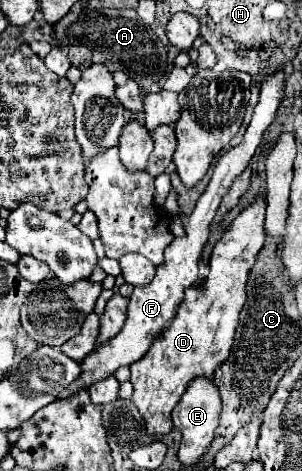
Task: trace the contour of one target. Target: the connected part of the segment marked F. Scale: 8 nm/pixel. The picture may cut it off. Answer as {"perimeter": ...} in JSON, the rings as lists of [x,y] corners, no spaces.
{"perimeter":[[[276,72],[272,74],[270,78],[266,78],[266,82],[262,84],[262,90],[260,90],[260,100],[254,108],[254,114],[252,114],[252,122],[250,126],[246,128],[246,134],[244,134],[244,140],[230,148],[216,164],[214,168],[214,174],[212,174],[212,180],[206,188],[206,192],[202,194],[202,198],[198,200],[194,212],[188,216],[188,222],[186,222],[186,236],[184,238],[174,238],[174,242],[170,242],[170,246],[164,250],[164,262],[156,268],[156,276],[150,284],[146,286],[136,286],[132,296],[130,296],[130,304],[128,304],[128,320],[124,324],[124,328],[120,330],[120,334],[110,340],[108,344],[104,344],[102,348],[98,348],[96,352],[88,354],[82,362],[82,374],[76,382],[72,382],[68,388],[64,388],[60,392],[58,398],[70,398],[72,394],[76,394],[78,390],[82,388],[88,388],[92,386],[96,380],[102,380],[110,374],[114,374],[120,366],[126,366],[126,364],[132,364],[136,360],[140,360],[148,348],[152,346],[156,334],[160,334],[168,324],[170,320],[174,318],[176,310],[178,310],[178,304],[182,302],[184,298],[184,290],[188,286],[192,286],[198,278],[198,260],[200,260],[200,254],[202,254],[202,248],[210,236],[210,222],[220,206],[220,200],[224,198],[224,194],[230,190],[234,178],[250,164],[250,158],[254,156],[260,140],[262,140],[262,134],[264,130],[272,124],[274,116],[276,116],[276,110],[278,110],[278,104],[282,100],[282,94],[284,94],[284,86],[286,86],[286,72]]]}

